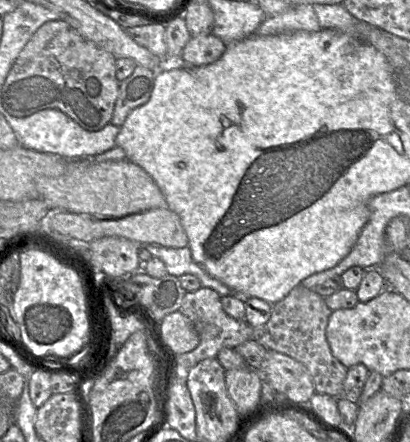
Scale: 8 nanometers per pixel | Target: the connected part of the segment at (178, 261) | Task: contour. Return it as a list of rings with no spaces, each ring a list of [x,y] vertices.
[[[138,244],[144,245],[153,257],[160,259],[167,270],[167,274],[180,277],[184,274],[196,276],[202,287],[215,290],[221,297],[235,295],[234,291],[227,285],[211,276],[192,258],[190,248],[169,248],[157,244]]]

